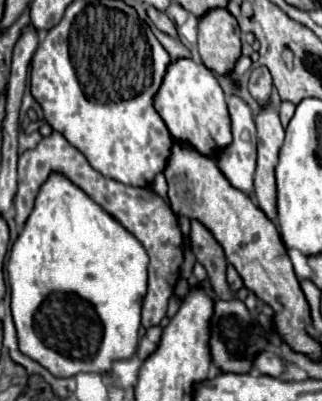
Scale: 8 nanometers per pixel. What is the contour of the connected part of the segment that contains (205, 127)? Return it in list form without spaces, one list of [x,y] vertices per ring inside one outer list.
[[[193,59],[173,61],[159,93],[155,95],[153,105],[173,139],[181,145],[187,145],[197,153],[213,159],[219,149],[231,145],[231,119],[227,113],[227,101],[217,79],[205,65],[197,65]]]

